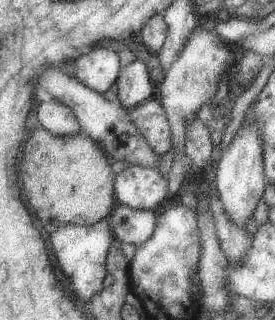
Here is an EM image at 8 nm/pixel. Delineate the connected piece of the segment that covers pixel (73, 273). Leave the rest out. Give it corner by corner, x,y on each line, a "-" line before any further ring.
106,218
92,225
58,225
49,228
50,246
62,269
69,278
70,292
75,300
84,303
102,290
102,280
110,271
105,259
114,239

